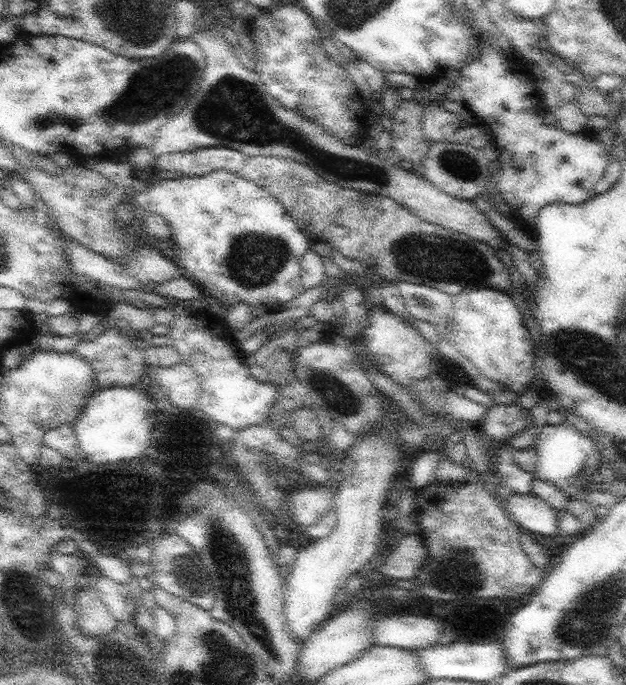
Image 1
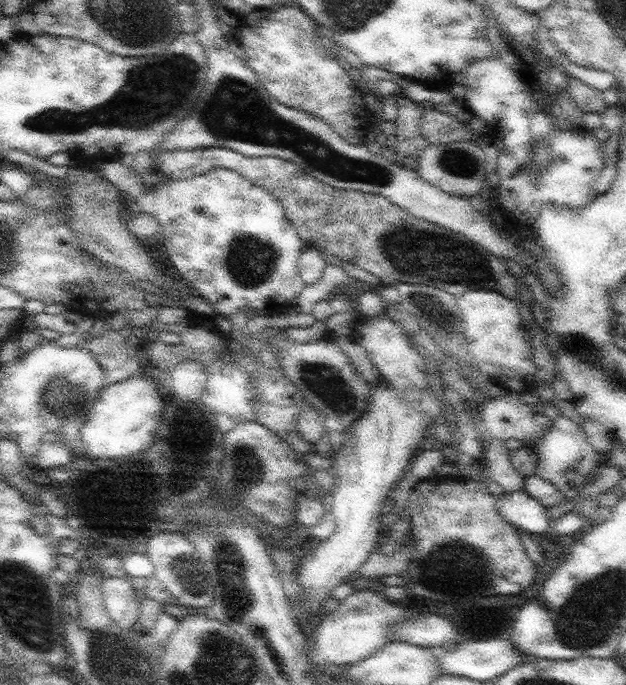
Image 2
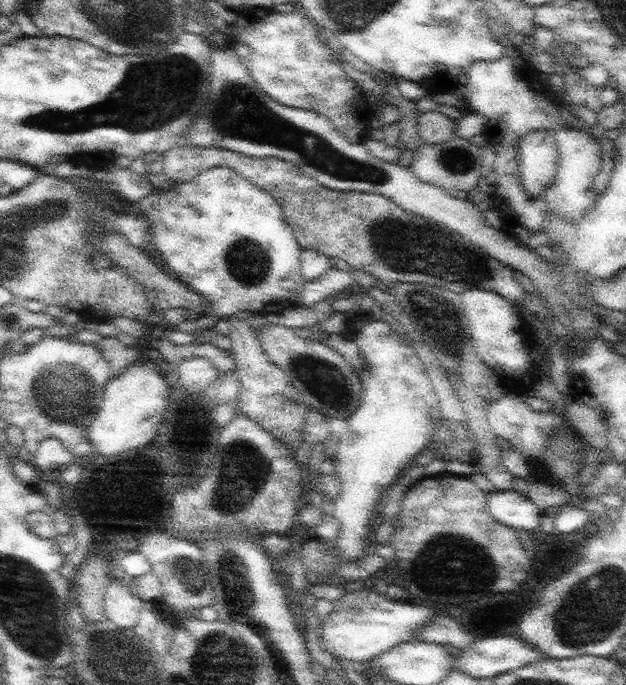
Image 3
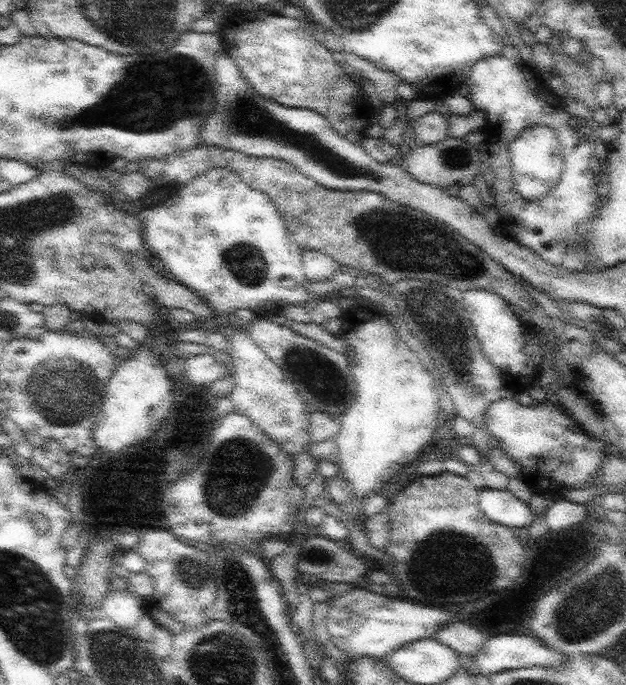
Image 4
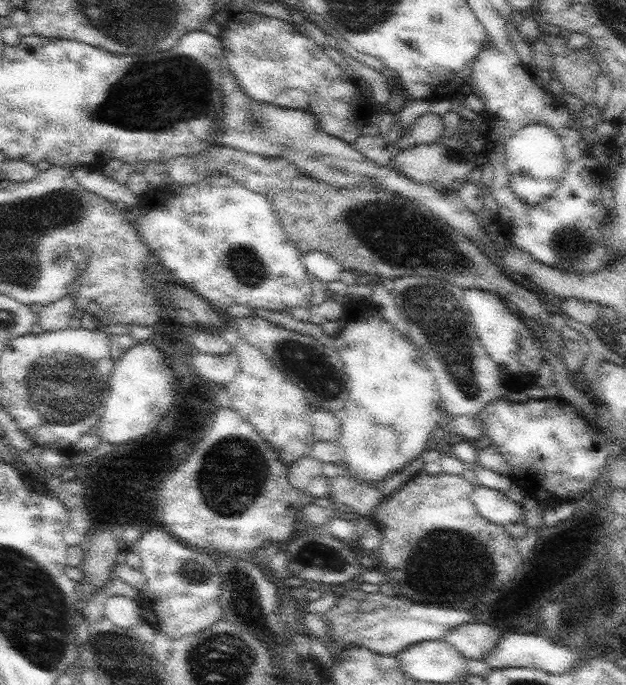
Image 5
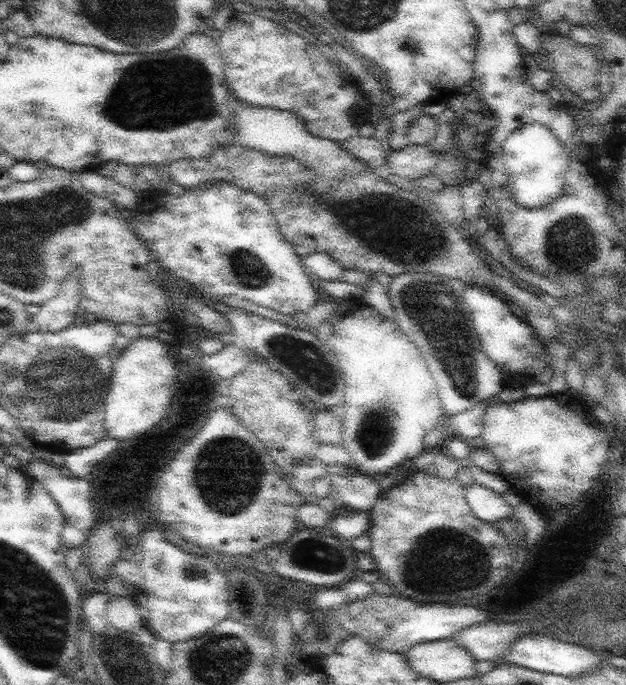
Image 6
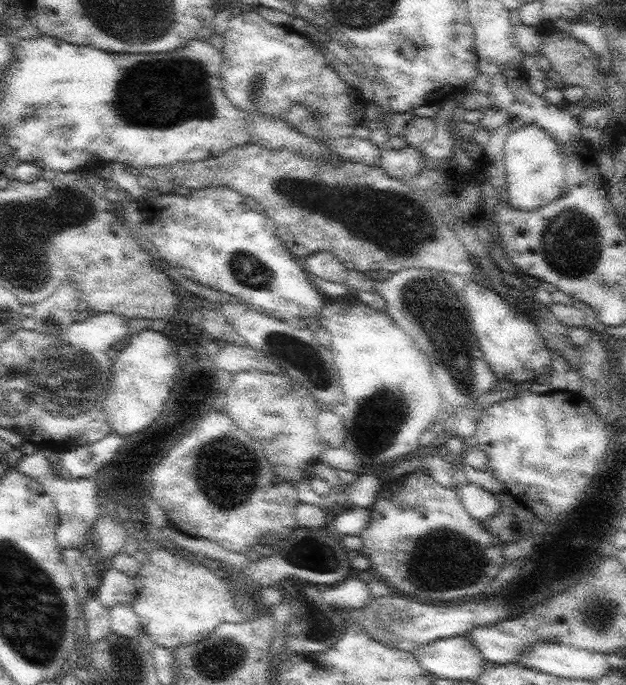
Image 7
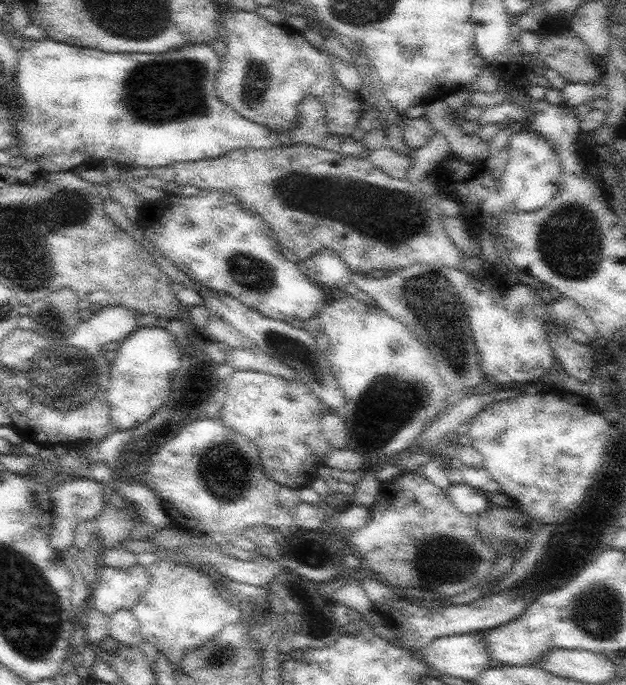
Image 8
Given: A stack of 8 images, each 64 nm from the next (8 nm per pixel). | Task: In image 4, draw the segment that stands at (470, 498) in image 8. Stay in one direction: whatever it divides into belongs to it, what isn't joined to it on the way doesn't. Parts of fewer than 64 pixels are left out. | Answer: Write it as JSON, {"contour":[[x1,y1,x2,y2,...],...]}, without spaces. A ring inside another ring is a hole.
{"contour":[[491,487,480,489,480,509,490,520,504,526,528,527,534,521,530,504,512,495,510,490,496,490]]}

